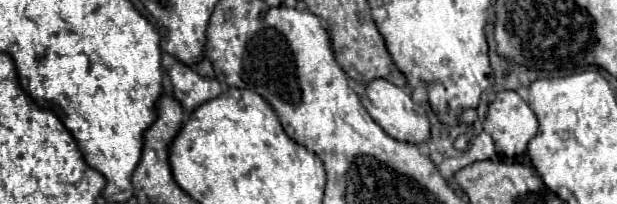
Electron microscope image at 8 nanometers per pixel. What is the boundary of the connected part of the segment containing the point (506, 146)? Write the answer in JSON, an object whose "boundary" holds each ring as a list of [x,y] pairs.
{"boundary":[[[500,91],[496,101],[488,107],[488,115],[484,121],[484,131],[494,139],[496,151],[506,157],[522,155],[530,143],[530,139],[538,133],[538,119],[528,103],[516,91]]]}

